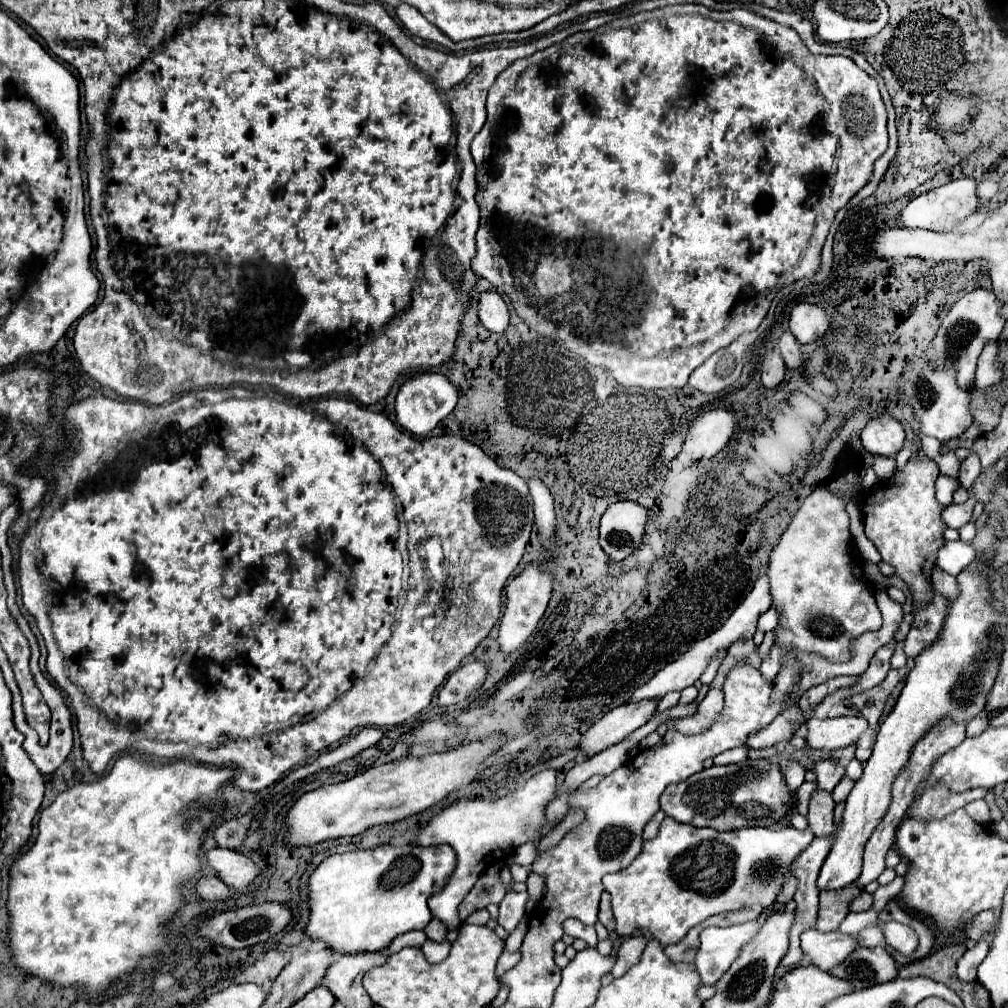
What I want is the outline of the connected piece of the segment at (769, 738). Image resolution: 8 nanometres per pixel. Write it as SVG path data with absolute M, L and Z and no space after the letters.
M791 706L791 708L783 710L767 728L753 734L747 740L747 746L749 748L769 748L769 746L775 746L779 742L791 740L805 718L807 716L805 716L805 712L801 712L799 706Z

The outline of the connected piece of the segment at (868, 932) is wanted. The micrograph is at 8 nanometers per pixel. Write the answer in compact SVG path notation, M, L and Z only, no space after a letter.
M871 926L871 928L861 930L861 932L857 934L857 942L859 942L859 946L867 946L867 948L871 948L871 946L881 946L881 948L887 946L885 940L883 940L881 930L879 930L877 926Z

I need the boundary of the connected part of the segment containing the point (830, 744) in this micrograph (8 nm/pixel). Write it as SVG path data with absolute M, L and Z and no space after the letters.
M809 718L807 722L807 744L809 748L827 748L837 750L853 744L861 732L867 728L863 718Z

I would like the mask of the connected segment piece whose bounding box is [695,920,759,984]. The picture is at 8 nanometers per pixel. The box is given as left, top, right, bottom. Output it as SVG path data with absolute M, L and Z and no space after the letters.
M755 920L729 928L705 928L699 934L701 944L695 958L703 984L715 984L739 956L741 946L747 944L757 930L759 926Z

